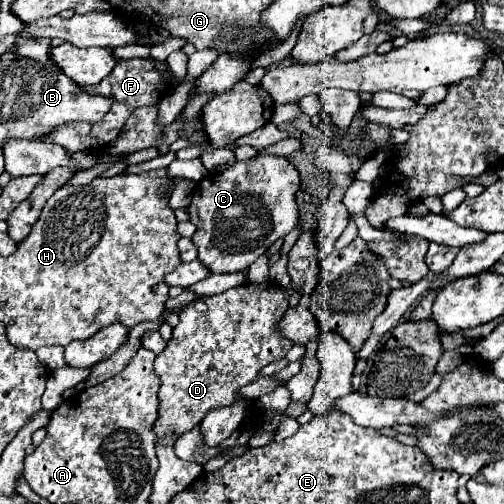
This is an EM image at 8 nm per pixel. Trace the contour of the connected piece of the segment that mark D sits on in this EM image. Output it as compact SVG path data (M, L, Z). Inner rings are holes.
M244 284L202 298L206 300L192 302L178 314L180 322L172 332L172 340L154 360L154 370L162 380L156 436L166 432L184 434L200 424L208 410L236 402L236 390L254 382L260 368L292 348L292 342L276 332L276 322L288 310L286 290L278 284Z

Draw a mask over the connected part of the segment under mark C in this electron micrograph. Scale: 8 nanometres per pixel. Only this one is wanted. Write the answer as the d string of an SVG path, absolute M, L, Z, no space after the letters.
M264 152L226 170L208 172L196 184L188 206L190 222L196 226L192 242L198 248L198 260L210 274L248 270L272 242L286 236L298 224L298 188L300 176L288 158Z

